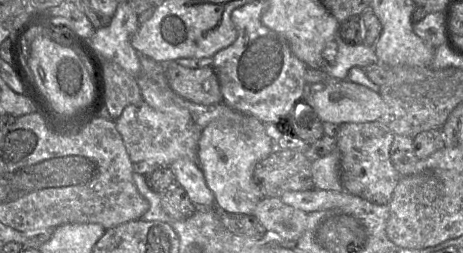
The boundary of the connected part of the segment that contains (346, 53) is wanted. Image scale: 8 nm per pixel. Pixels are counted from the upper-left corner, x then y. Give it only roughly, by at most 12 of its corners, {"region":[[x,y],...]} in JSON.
{"region":[[338,36],[335,63],[320,68],[330,78],[346,80],[353,67],[378,62],[373,46],[347,45]]}

